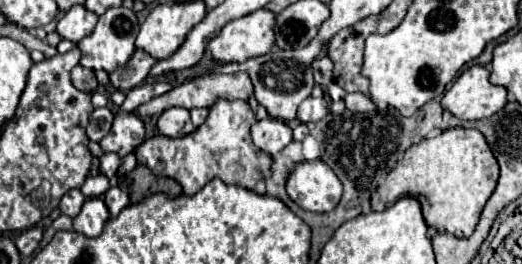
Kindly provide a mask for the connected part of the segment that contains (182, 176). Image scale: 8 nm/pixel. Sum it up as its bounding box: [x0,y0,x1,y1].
[137,98,271,194]

